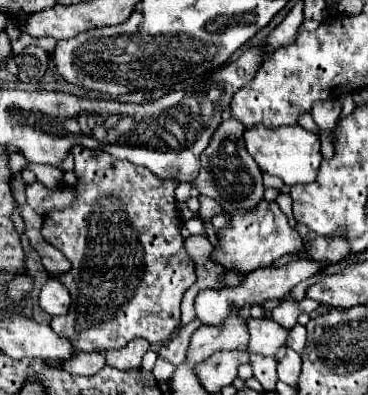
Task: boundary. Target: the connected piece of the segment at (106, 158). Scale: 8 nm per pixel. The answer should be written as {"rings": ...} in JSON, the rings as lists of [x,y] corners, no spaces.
{"rings":[[[75,145],[71,149],[71,155],[75,157],[75,177],[77,177],[77,185],[75,185],[75,191],[77,191],[77,197],[73,201],[71,207],[67,209],[53,209],[49,215],[45,215],[43,219],[43,237],[53,245],[57,247],[69,261],[71,261],[71,269],[59,277],[59,281],[69,289],[71,293],[71,309],[61,315],[61,317],[53,317],[51,319],[51,329],[57,331],[57,335],[61,337],[69,337],[73,339],[73,349],[75,351],[109,351],[109,349],[121,349],[125,347],[131,339],[137,339],[137,337],[143,337],[147,339],[151,345],[155,343],[165,343],[171,339],[171,335],[175,333],[177,325],[179,325],[179,317],[181,317],[181,299],[183,299],[183,293],[195,283],[197,275],[195,275],[195,263],[193,259],[187,255],[185,251],[185,237],[181,235],[179,231],[179,225],[181,225],[181,215],[175,207],[175,187],[179,185],[177,179],[159,179],[157,175],[153,175],[149,169],[145,167],[137,167],[129,161],[119,161],[115,157],[111,157],[109,153],[101,151],[101,149],[87,149],[87,147],[81,147],[81,145]]]}

